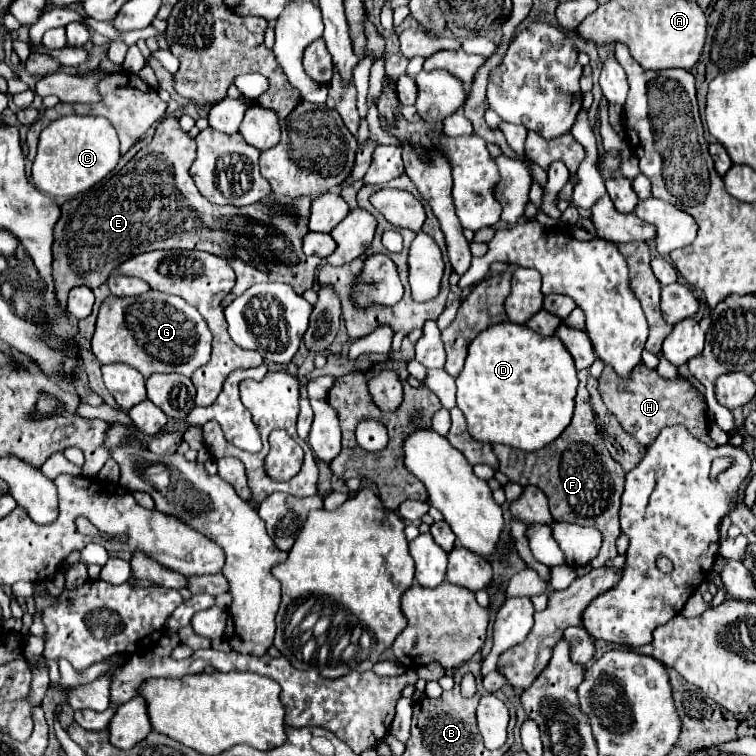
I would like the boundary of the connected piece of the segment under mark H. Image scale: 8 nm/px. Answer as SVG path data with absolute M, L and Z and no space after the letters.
M640 363L632 371L630 379L622 379L610 367L606 367L602 371L598 391L602 395L604 405L618 419L622 429L644 447L650 447L654 443L660 429L664 429L668 425L678 425L678 423L684 425L696 439L700 439L704 443L712 443L706 433L708 421L704 415L704 409L706 409L704 395L694 391L690 381L686 381L686 379L678 379L678 381L662 379L656 371L648 369L644 363Z

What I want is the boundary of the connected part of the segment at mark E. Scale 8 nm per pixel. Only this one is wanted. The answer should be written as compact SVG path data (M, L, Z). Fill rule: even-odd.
M166 117L164 121L158 123L152 141L150 141L146 147L142 147L142 149L140 149L140 151L138 151L138 153L136 153L116 175L110 175L108 179L100 181L98 185L94 185L94 187L88 189L86 193L80 193L78 197L66 201L66 203L60 207L60 209L62 209L62 215L60 215L58 223L54 225L54 249L52 249L52 253L54 253L52 269L54 269L54 285L56 285L56 301L58 301L58 305L66 307L66 297L68 297L68 291L70 291L72 287L76 287L76 285L86 285L86 287L92 287L92 289L94 289L94 287L106 283L108 275L110 275L120 263L124 263L126 259L130 259L130 257L134 257L134 255L140 255L140 253L146 253L146 251L154 251L154 249L198 249L198 251L214 253L214 255L220 255L220 257L226 257L228 261L232 261L230 267L232 267L234 273L236 273L236 287L234 287L234 289L230 291L230 295L222 301L222 307L226 307L230 301L234 301L234 297L242 295L242 293L244 293L248 287L252 287L254 283L262 283L262 281L282 281L282 283L288 283L288 285L294 287L294 291L296 291L298 295L302 295L304 291L308 291L308 289L314 285L316 271L318 271L318 267L320 267L320 259L318 259L318 257L306 257L306 255L302 253L302 239L304 239L304 235L308 233L308 227L306 227L306 225L308 225L308 215L310 215L310 197L294 199L294 201L290 201L288 207L278 209L278 211L272 211L272 209L268 209L268 207L262 205L262 203L254 203L254 205L248 205L248 207L220 207L220 205L214 205L214 203L206 201L206 197L202 197L202 193L198 193L198 189L196 189L196 185L194 185L194 181L192 181L192 177L190 177L190 165L192 165L194 159L196 159L196 141L190 139L190 135L184 133L184 131L180 129L176 117ZM228 217L230 217L230 223L224 225L224 221L226 221Z

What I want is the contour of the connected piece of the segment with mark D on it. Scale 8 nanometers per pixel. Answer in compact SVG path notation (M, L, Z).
M504 321L484 329L470 343L466 365L456 379L456 387L458 407L462 409L468 421L468 431L474 439L482 443L502 443L522 451L536 451L554 441L568 427L574 411L578 379L574 361L558 337L542 337L526 325Z

